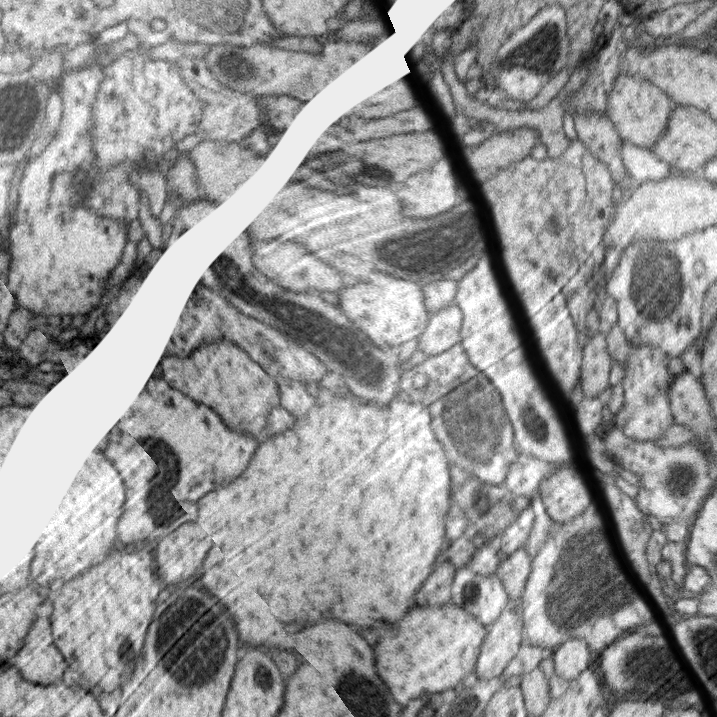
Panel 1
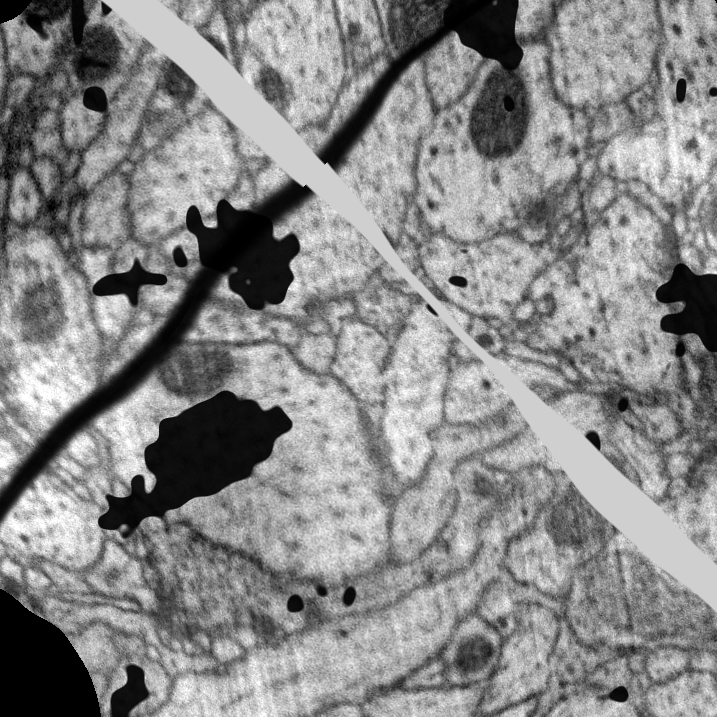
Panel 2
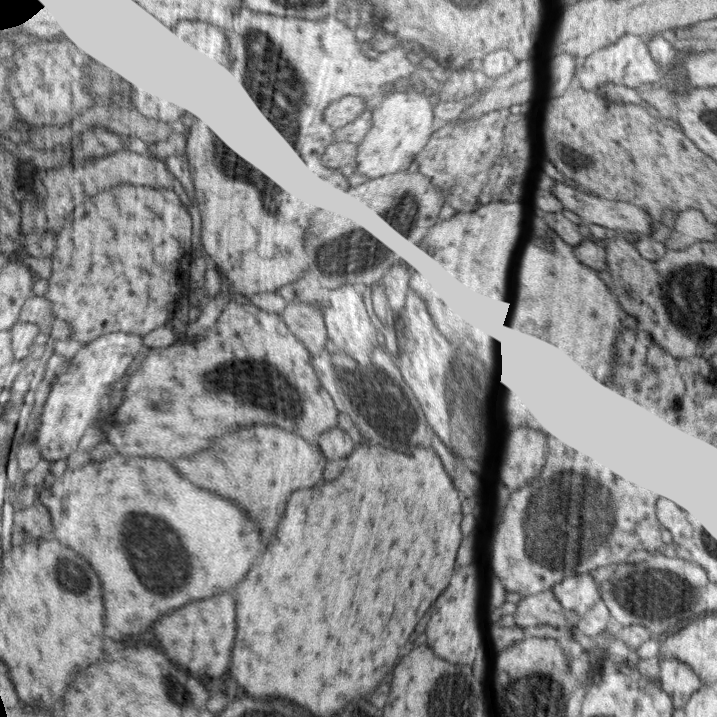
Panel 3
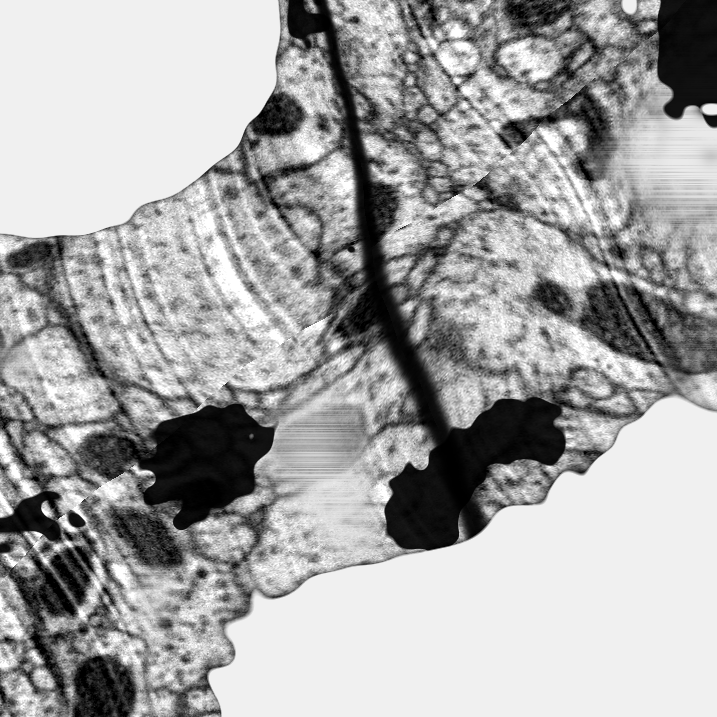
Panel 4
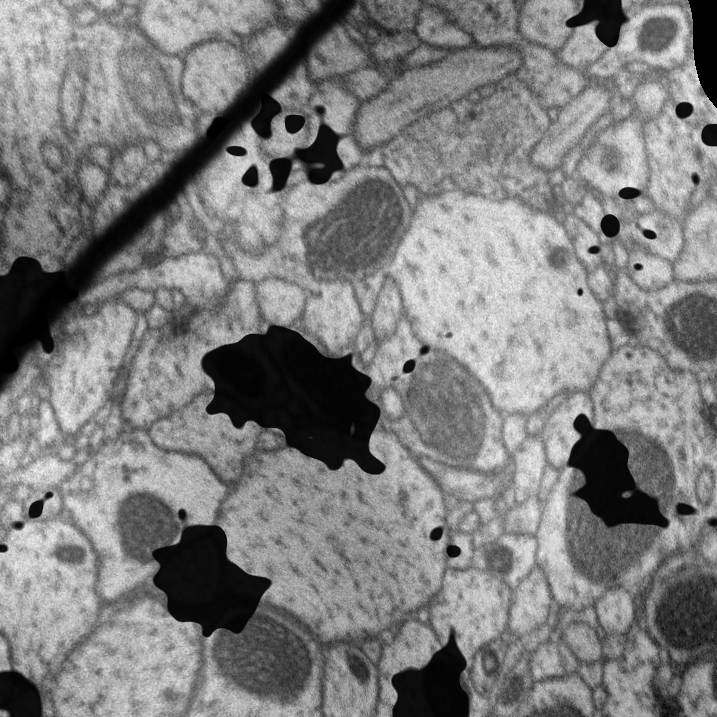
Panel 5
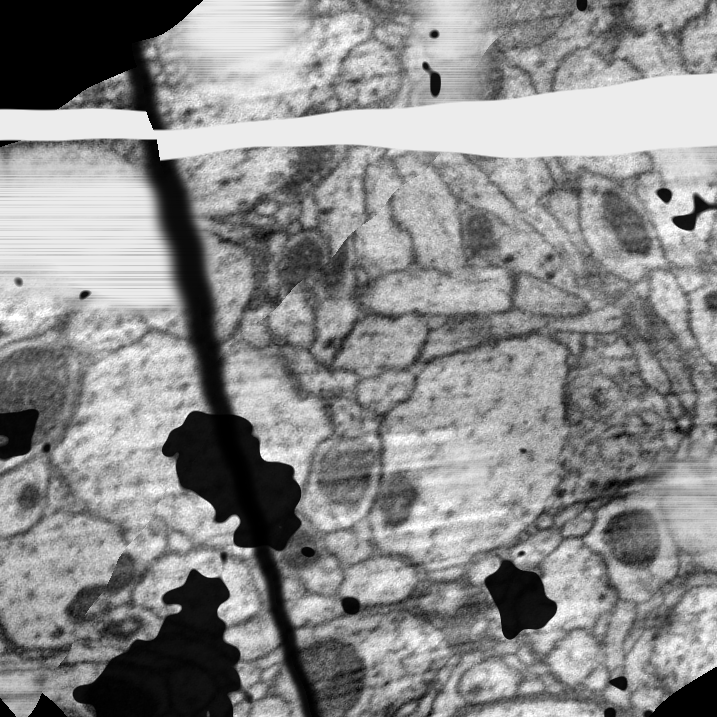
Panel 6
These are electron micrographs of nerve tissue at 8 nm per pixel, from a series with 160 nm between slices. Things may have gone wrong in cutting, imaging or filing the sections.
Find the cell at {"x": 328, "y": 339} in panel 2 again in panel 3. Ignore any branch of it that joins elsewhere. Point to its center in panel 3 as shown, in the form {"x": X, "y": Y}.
{"x": 395, "y": 282}

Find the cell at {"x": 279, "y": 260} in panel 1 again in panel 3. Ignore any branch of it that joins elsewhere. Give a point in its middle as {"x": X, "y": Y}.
{"x": 306, "y": 323}

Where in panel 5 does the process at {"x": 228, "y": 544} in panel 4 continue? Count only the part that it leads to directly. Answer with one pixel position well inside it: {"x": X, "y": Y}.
{"x": 565, "y": 428}

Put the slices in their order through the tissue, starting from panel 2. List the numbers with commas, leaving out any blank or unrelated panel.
2, 6, 1, 5, 3, 4

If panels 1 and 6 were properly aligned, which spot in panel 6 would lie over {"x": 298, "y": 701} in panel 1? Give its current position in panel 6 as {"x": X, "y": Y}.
{"x": 42, "y": 540}

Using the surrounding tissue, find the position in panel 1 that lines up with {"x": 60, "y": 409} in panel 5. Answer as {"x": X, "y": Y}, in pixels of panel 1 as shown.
{"x": 29, "y": 299}

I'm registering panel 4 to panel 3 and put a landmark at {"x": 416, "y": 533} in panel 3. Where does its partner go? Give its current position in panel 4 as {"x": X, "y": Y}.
{"x": 198, "y": 362}

